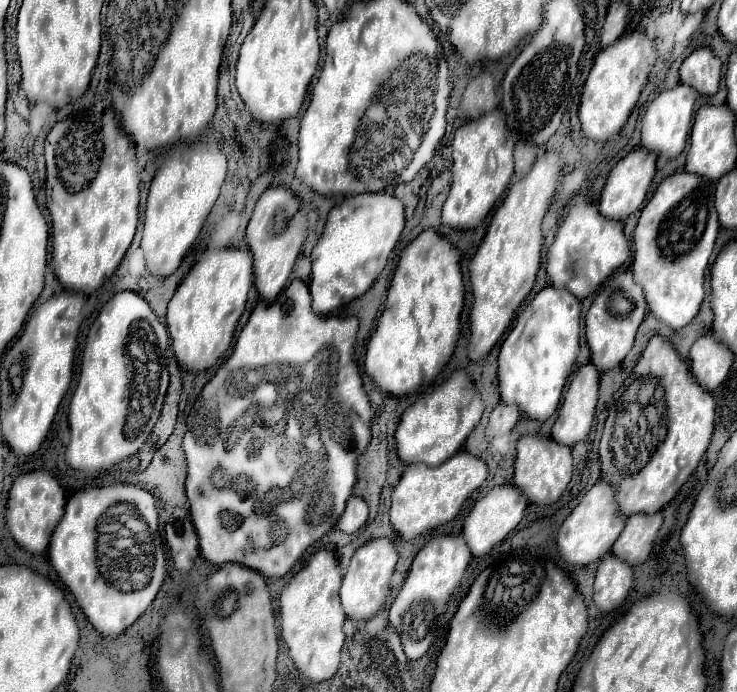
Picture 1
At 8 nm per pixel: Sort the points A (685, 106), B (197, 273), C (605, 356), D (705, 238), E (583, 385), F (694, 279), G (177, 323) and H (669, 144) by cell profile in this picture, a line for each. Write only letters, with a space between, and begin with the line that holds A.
A H
B G
C
D F
E

